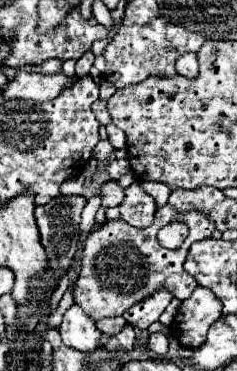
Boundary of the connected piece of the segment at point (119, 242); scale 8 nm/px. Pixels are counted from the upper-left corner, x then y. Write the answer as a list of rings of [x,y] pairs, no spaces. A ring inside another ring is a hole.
[[[169,204],[157,208],[155,222],[143,230],[133,228],[123,220],[105,222],[99,230],[91,232],[91,236],[85,242],[83,268],[77,280],[77,290],[73,292],[75,304],[79,304],[93,320],[100,320],[105,317],[123,316],[127,308],[161,288],[167,288],[179,300],[187,300],[197,288],[197,282],[185,272],[183,262],[191,244],[209,238],[213,230],[213,222],[201,212],[191,210],[185,212],[185,216],[179,216]],[[173,220],[183,220],[189,226],[189,236],[185,238],[181,248],[167,250],[157,242],[157,232]]]

